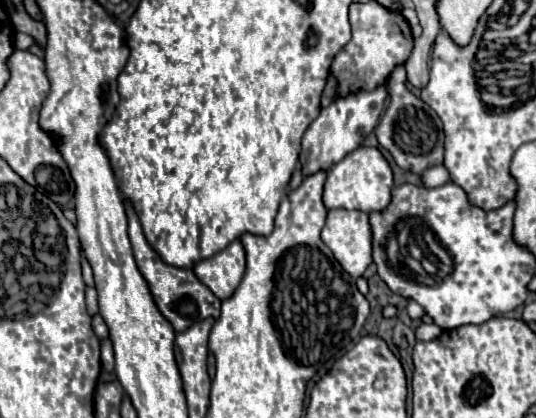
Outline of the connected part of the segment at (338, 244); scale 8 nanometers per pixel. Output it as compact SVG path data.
M328 211L322 241L334 253L342 269L354 279L362 277L366 267L372 263L372 233L368 215L362 211Z

